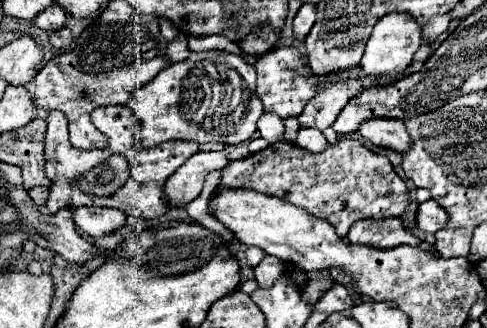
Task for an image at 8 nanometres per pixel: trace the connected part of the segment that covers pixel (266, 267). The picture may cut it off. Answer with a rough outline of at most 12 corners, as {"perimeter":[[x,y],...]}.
{"perimeter":[[266,255],[254,269],[258,287],[272,287],[284,263]]}

